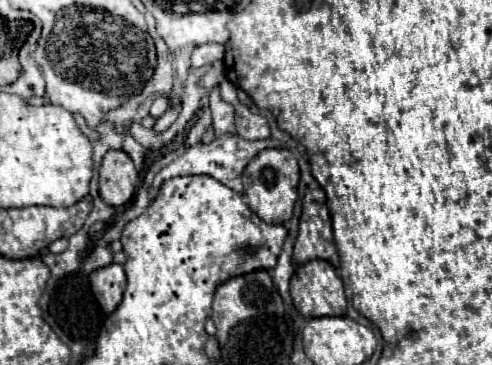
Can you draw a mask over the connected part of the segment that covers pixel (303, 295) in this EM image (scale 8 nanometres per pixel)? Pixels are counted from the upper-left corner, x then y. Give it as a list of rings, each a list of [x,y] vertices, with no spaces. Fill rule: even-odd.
[[[308,261],[296,269],[290,281],[294,307],[304,317],[346,315],[344,283],[328,261]]]

